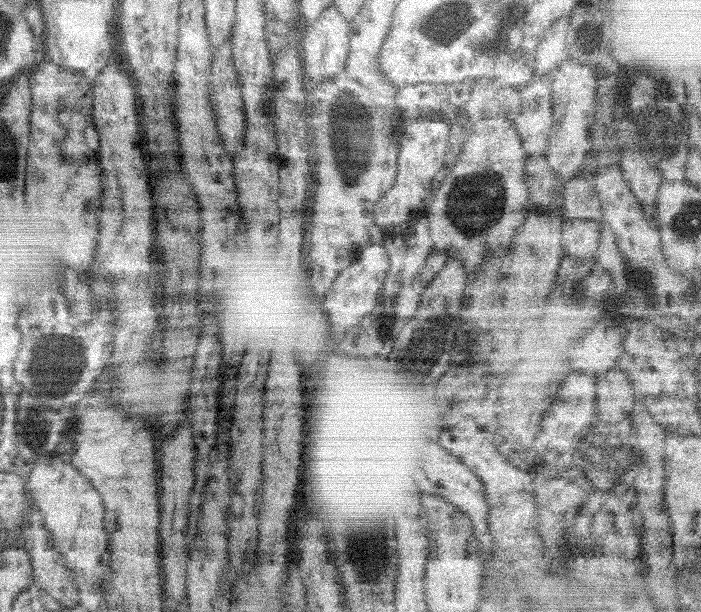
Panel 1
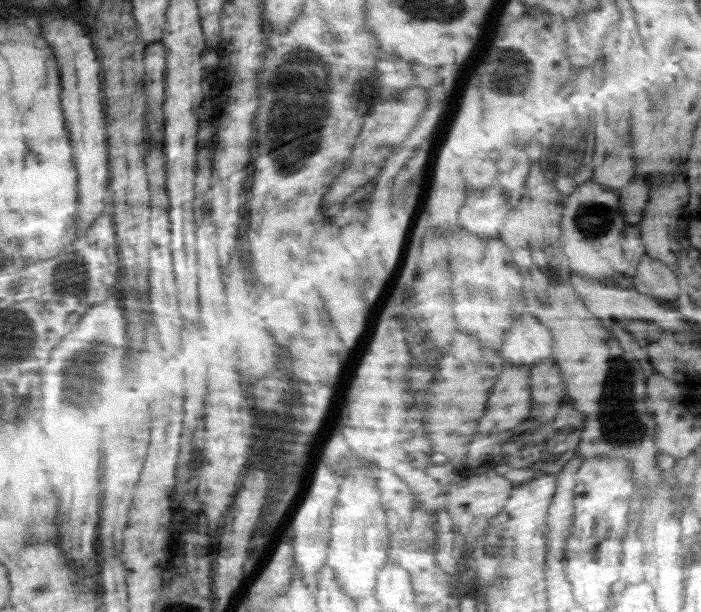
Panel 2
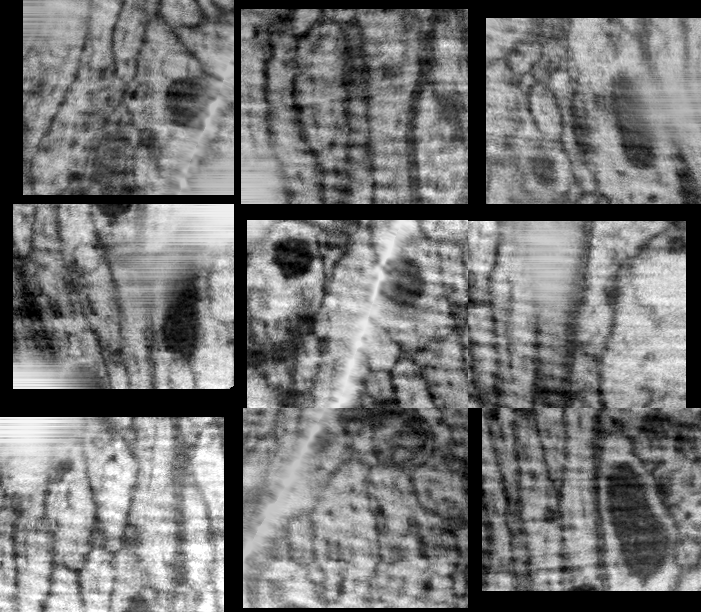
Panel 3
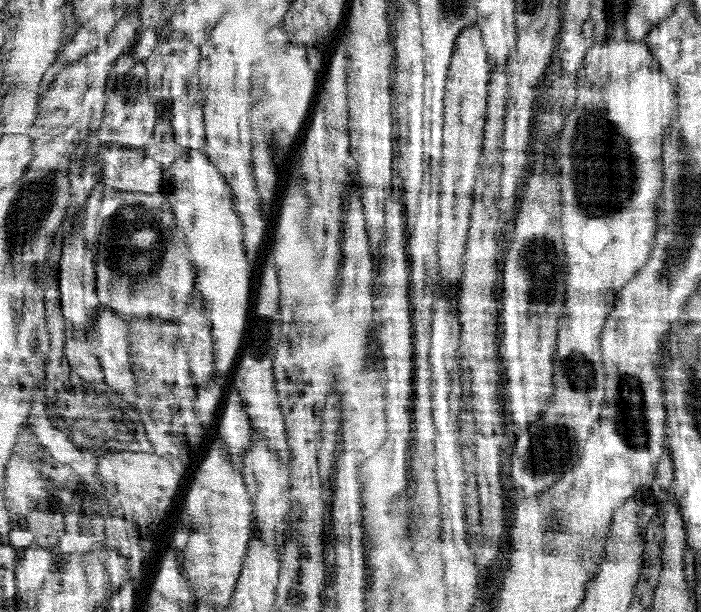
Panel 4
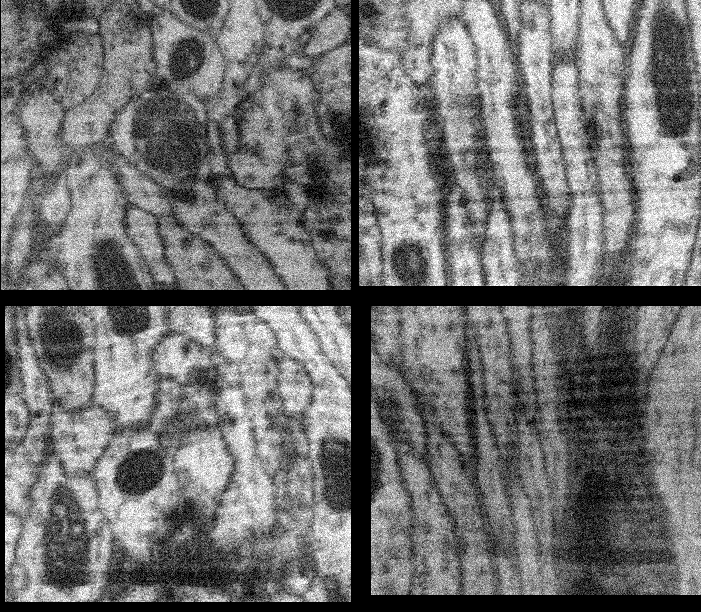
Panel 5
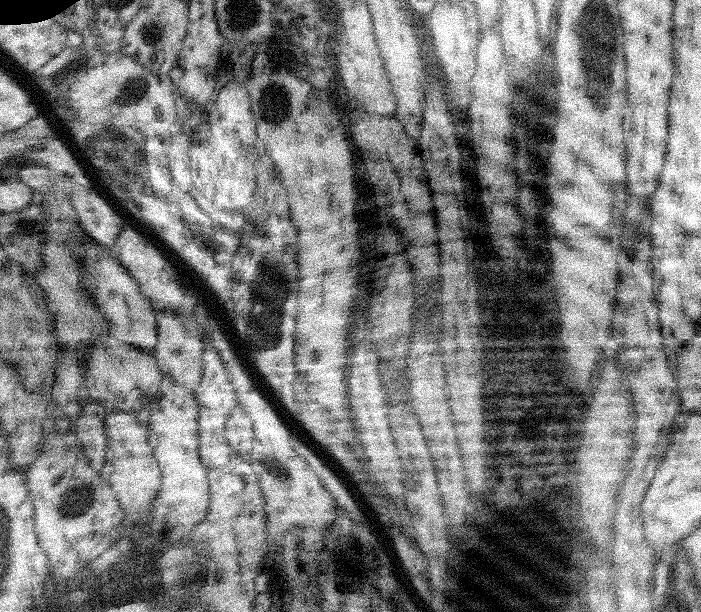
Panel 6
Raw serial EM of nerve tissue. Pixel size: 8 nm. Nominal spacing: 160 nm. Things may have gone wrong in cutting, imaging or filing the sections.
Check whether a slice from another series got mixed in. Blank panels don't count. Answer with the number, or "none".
none

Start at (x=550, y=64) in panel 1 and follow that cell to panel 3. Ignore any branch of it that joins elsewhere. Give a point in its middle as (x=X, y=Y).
(x=209, y=44)

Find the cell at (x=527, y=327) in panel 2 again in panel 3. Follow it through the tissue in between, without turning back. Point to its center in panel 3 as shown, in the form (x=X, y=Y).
(x=384, y=357)

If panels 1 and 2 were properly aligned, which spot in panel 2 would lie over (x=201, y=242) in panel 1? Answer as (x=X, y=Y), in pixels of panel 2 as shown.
(x=145, y=237)

